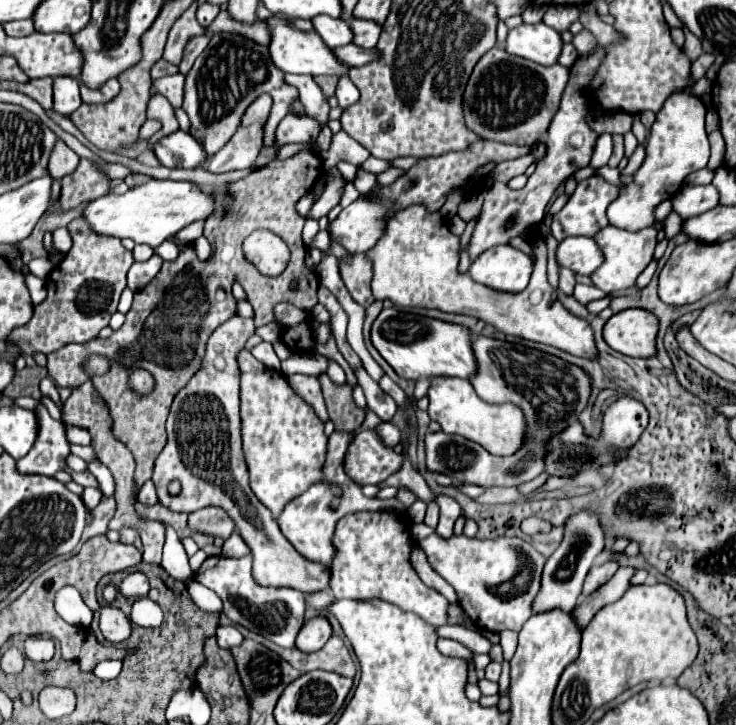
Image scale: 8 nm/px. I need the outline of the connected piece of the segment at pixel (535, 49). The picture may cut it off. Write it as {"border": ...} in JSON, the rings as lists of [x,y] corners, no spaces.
{"border":[[[522,23],[516,29],[508,31],[504,51],[524,57],[528,61],[534,61],[538,65],[554,65],[560,51],[562,51],[562,39],[560,33],[552,27],[538,23],[538,25],[526,25]]]}

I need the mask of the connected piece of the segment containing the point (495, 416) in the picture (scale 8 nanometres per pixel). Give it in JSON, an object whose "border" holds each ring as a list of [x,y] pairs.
{"border":[[[436,377],[436,379],[432,379],[432,387],[428,391],[428,397],[430,397],[428,415],[430,415],[430,419],[434,419],[442,425],[444,433],[462,435],[464,439],[482,445],[488,453],[498,455],[498,457],[506,457],[506,455],[516,453],[516,449],[520,449],[520,445],[524,443],[526,421],[524,421],[522,409],[512,403],[490,405],[490,403],[482,401],[476,395],[476,391],[472,389],[468,379]]]}

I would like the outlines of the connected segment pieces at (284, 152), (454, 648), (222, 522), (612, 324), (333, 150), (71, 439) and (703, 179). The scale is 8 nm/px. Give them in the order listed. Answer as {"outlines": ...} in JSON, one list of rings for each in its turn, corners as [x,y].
{"outlines":[[[[296,143],[296,145],[284,145],[284,147],[280,147],[280,151],[278,151],[278,155],[276,155],[276,159],[288,159],[288,157],[292,157],[294,153],[298,153],[300,149],[304,149],[304,147],[308,147],[308,149],[314,149],[313,144],[310,143]]],[[[438,639],[438,649],[448,657],[460,657],[460,659],[468,657],[468,649],[452,639]]],[[[204,507],[204,509],[198,509],[194,513],[188,515],[188,523],[194,531],[200,531],[200,533],[208,533],[212,537],[220,535],[224,539],[230,537],[230,533],[234,531],[234,521],[228,517],[228,513],[220,507]]],[[[626,309],[612,315],[604,327],[606,343],[628,357],[656,355],[658,317],[646,309]]],[[[338,131],[334,137],[332,137],[332,145],[326,153],[320,155],[322,157],[322,165],[324,169],[330,169],[334,165],[338,165],[340,161],[348,161],[352,165],[362,165],[370,153],[360,145],[356,143],[350,135],[346,135],[344,131]]],[[[66,425],[66,439],[68,443],[78,443],[78,445],[90,445],[90,433],[82,427]]],[[[704,167],[704,169],[698,169],[696,173],[690,173],[686,177],[686,185],[708,185],[712,181],[712,177],[714,177],[714,171]]]]}

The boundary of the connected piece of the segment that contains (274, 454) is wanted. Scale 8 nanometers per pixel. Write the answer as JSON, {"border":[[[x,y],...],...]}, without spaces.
{"border":[[[246,349],[238,353],[238,367],[242,445],[250,473],[250,487],[258,501],[264,503],[274,517],[278,517],[288,501],[302,495],[302,491],[310,485],[322,481],[328,437],[324,433],[324,423],[318,419],[314,409],[292,391],[282,371],[258,365]]]}

